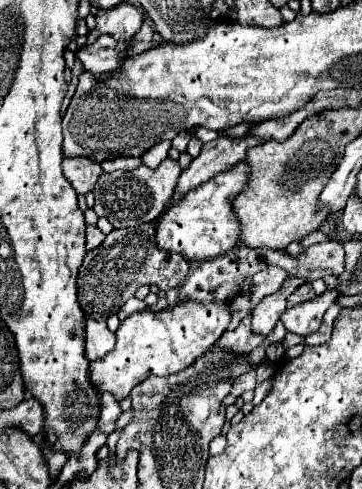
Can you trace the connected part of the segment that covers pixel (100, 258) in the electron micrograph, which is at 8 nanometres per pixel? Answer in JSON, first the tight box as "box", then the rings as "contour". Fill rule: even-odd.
{"box":[77,221,189,321],"contour":[[[157,221],[133,229],[113,229],[97,249],[87,251],[77,279],[79,305],[85,317],[107,321],[107,317],[115,315],[141,285],[157,285],[159,289],[167,291],[171,287],[179,287],[181,281],[185,281],[189,273],[189,261],[179,253],[157,249],[155,227]]]}

